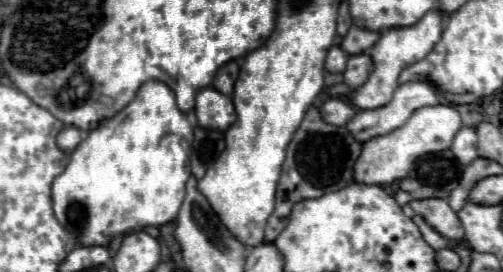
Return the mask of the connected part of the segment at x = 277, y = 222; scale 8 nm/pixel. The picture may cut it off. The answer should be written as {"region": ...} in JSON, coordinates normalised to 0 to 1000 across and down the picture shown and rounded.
{"region":[[[616,397],[596,471],[588,478],[588,500],[573,529],[561,647],[549,699],[549,765],[529,824],[529,882],[545,890],[545,875],[565,846],[577,772],[588,743],[608,728],[636,728],[640,713],[688,691],[700,669],[700,610],[712,588],[716,551],[720,529],[708,522],[688,471],[648,456],[636,434],[636,404]]]}

